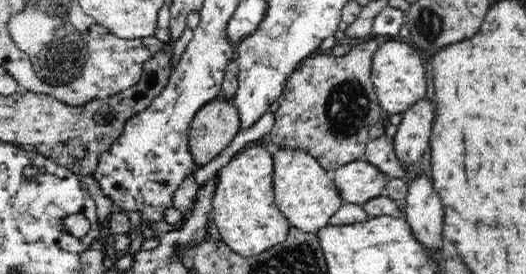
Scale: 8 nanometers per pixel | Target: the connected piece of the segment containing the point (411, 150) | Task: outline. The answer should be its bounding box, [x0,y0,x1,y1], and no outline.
[391,99,435,169]

